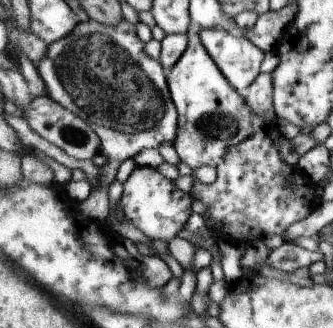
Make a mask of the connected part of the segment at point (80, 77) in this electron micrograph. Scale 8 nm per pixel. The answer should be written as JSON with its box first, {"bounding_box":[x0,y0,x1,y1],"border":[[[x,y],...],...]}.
{"bounding_box":[36,18,180,188],"border":[[[89,18],[75,26],[68,36],[49,44],[48,56],[36,69],[49,97],[90,123],[101,138],[102,153],[107,157],[100,176],[102,186],[108,188],[116,180],[116,172],[124,160],[134,158],[144,149],[158,150],[162,142],[171,145],[176,142],[180,126],[179,112],[170,92],[168,70],[159,59],[154,60],[146,52],[146,42],[142,42],[132,22],[124,19],[120,24],[110,26]]]}

